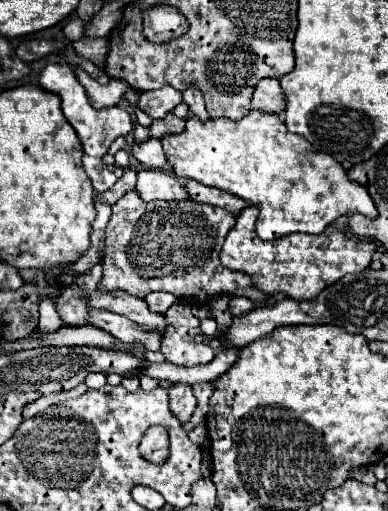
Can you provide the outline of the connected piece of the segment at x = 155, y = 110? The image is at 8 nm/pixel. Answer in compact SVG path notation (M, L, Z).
M161 87L155 91L147 91L139 97L139 109L147 113L151 119L161 119L171 113L181 103L181 93L173 87Z

